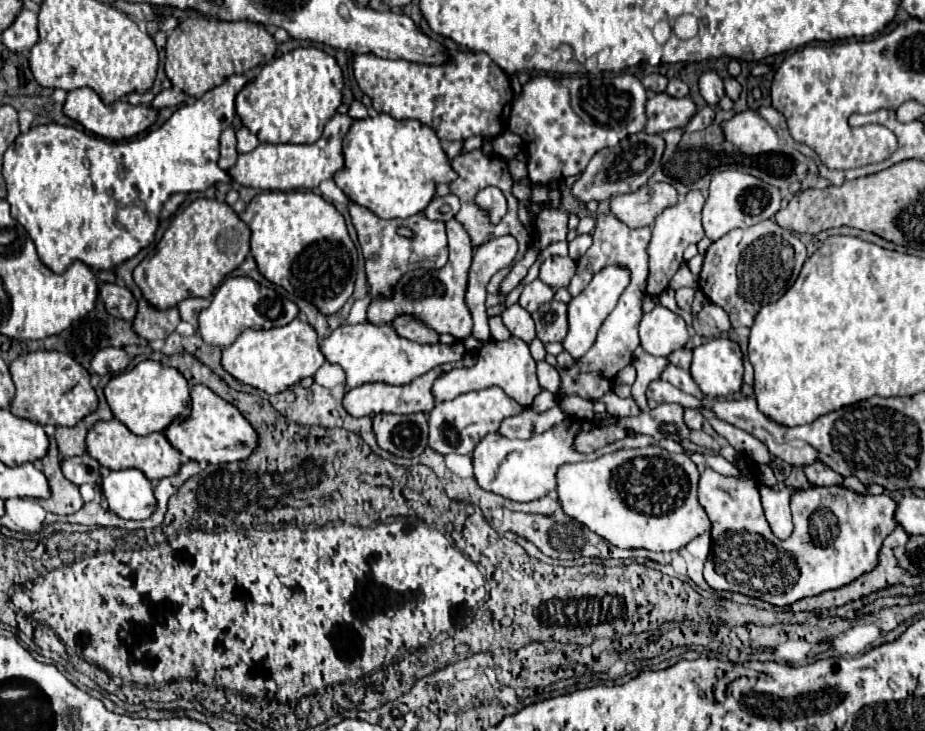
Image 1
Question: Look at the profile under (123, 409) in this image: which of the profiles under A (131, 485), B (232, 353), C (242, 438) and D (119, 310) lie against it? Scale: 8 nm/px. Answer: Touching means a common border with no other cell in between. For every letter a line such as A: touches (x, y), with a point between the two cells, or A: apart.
A: apart
B: apart
C: touches (189, 412)
D: apart

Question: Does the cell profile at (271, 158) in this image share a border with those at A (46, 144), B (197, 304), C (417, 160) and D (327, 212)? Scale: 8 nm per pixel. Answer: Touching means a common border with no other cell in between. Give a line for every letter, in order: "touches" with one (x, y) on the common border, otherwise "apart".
A: touches (230, 176)
B: apart
C: touches (342, 151)
D: touches (289, 190)

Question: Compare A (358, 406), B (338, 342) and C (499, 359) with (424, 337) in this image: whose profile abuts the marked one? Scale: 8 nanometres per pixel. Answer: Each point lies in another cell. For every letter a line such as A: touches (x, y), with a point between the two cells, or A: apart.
A: apart
B: touches (410, 339)
C: apart

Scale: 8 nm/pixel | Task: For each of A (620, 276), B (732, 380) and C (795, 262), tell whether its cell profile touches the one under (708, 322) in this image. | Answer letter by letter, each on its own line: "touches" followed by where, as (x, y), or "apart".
A: apart
B: touches (715, 336)
C: touches (724, 310)

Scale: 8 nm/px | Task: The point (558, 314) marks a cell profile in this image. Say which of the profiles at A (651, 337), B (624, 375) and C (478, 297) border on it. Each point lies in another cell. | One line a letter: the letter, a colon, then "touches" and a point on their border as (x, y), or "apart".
A: apart
B: apart
C: apart

